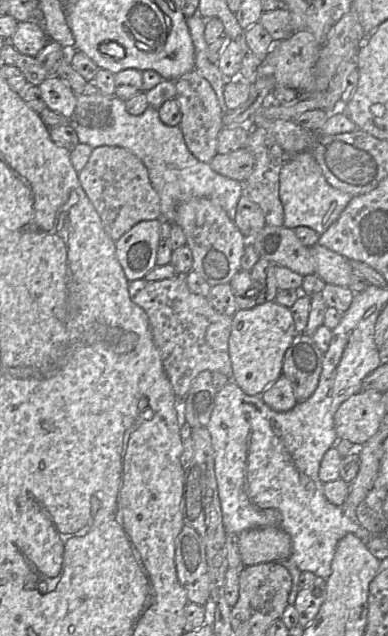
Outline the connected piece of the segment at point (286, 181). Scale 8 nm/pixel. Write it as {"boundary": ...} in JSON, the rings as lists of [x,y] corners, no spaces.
{"boundary":[[[311,152],[287,156],[279,175],[279,197],[284,209],[283,226],[294,229],[306,226],[319,235],[341,215],[353,196],[332,187],[325,179]]]}

